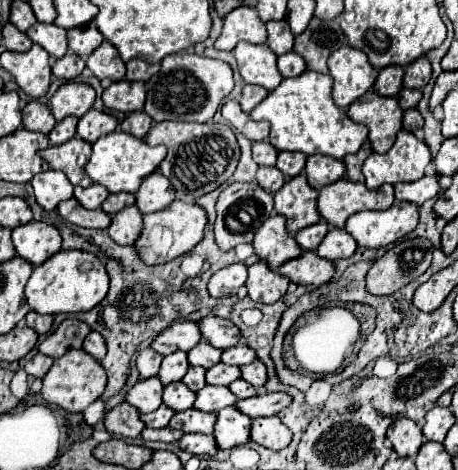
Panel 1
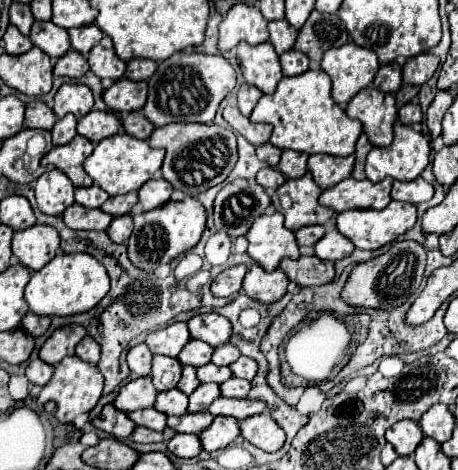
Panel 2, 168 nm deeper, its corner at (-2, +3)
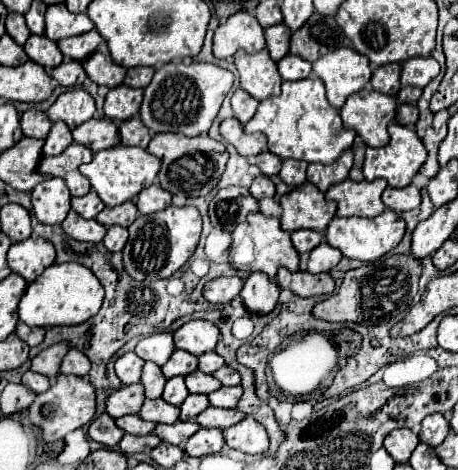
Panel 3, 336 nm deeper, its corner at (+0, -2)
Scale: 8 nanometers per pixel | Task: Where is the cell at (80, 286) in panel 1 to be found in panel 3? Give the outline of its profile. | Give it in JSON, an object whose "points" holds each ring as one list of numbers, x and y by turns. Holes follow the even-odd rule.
{"points":[[53,263,37,277,19,301,19,319,29,327,53,327,53,325,81,325,103,303,103,287,99,279,87,267,79,263]]}

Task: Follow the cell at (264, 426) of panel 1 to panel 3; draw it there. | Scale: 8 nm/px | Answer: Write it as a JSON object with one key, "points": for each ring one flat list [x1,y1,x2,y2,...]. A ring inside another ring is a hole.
{"points":[[245,417,237,425,231,425,223,429,225,445,231,449,239,449,243,453,265,453,269,449,269,437,265,427,257,423,255,419]]}

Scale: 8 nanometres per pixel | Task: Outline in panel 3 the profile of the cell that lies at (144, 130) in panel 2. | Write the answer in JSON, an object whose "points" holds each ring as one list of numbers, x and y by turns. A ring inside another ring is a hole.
{"points":[[139,117,123,121,123,125,119,127,119,135,121,135,121,145,137,145,141,149,147,149,149,141,151,141,151,133,141,123]]}

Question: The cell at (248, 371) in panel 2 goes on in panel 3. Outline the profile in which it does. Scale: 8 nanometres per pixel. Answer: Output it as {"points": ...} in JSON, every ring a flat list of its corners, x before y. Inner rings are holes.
{"points":[[221,367,221,369,217,369,217,371,213,373,213,377,215,377,217,381,221,381,221,385,239,385,239,383,241,383,241,377,239,377,237,371,231,369,231,367]]}

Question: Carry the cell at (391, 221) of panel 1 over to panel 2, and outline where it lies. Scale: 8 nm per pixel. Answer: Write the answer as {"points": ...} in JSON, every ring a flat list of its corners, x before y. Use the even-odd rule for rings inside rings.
{"points":[[391,202,383,210,349,210,337,214,337,230,347,236,355,248,363,250,377,250,385,244,395,242,399,236,403,236,407,230,411,230,417,222,417,208,407,202]]}

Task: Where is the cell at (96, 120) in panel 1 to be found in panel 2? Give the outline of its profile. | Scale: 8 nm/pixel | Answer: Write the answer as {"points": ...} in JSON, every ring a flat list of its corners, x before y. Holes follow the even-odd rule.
{"points":[[91,110,77,122,77,134,85,136,93,144,101,142,107,136,113,136,121,130,121,122,113,112,101,112,101,110]]}

